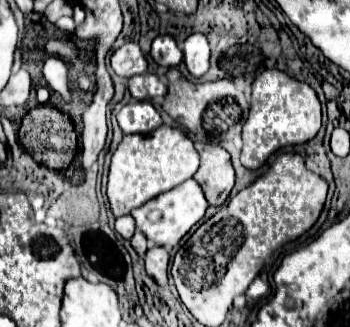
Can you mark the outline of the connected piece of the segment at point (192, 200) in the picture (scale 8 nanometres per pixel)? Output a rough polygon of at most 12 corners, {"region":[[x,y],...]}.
{"region":[[196,179],[130,215],[154,243],[172,249],[206,213]]}

